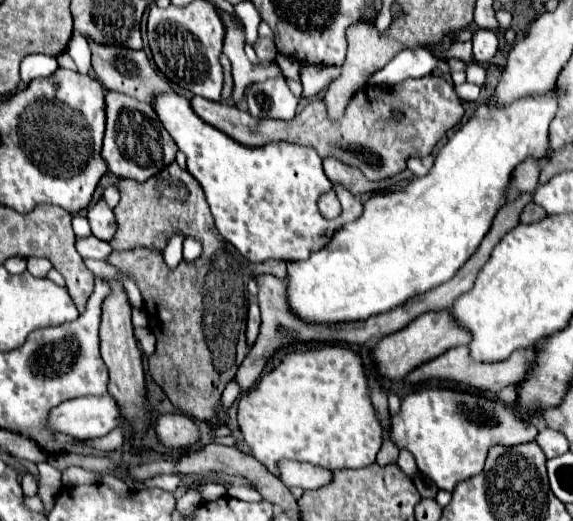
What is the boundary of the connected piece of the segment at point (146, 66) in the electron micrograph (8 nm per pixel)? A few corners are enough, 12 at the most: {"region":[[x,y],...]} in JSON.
{"region":[[97,44],[93,72],[105,90],[149,102],[169,92],[143,50]]}

